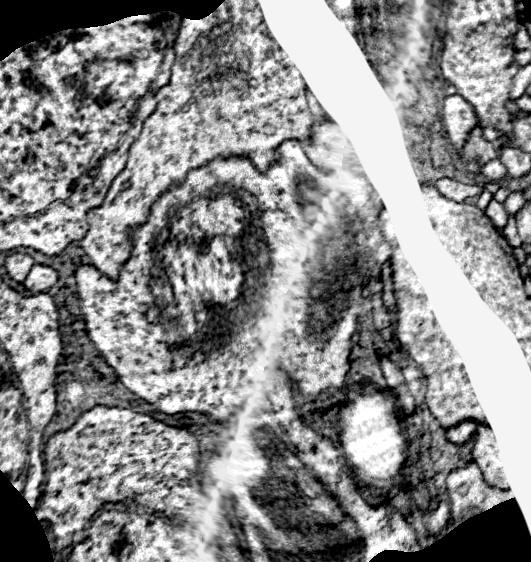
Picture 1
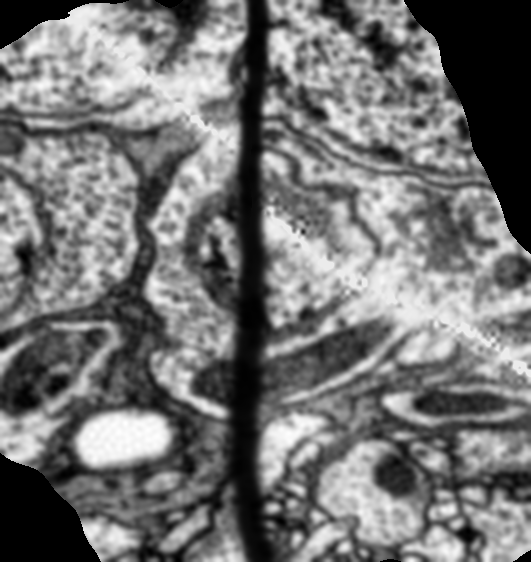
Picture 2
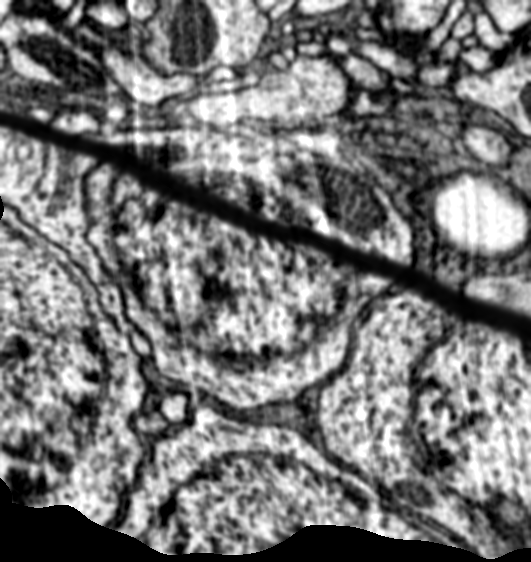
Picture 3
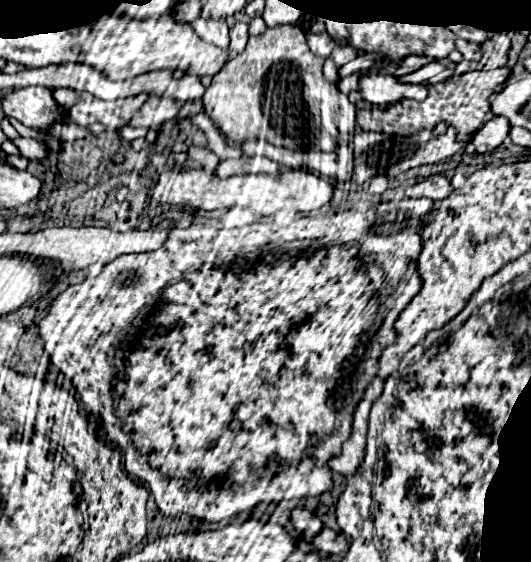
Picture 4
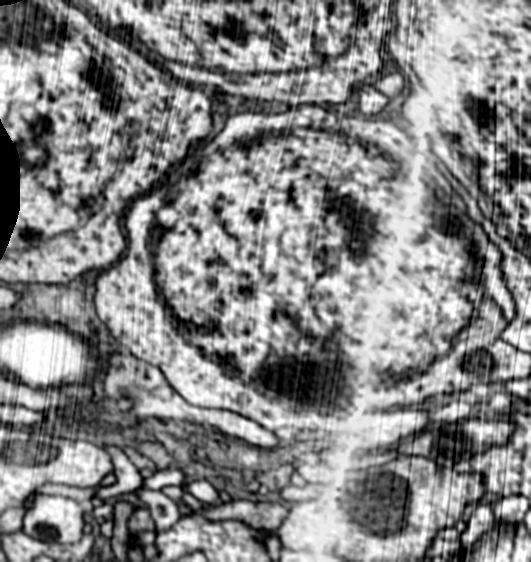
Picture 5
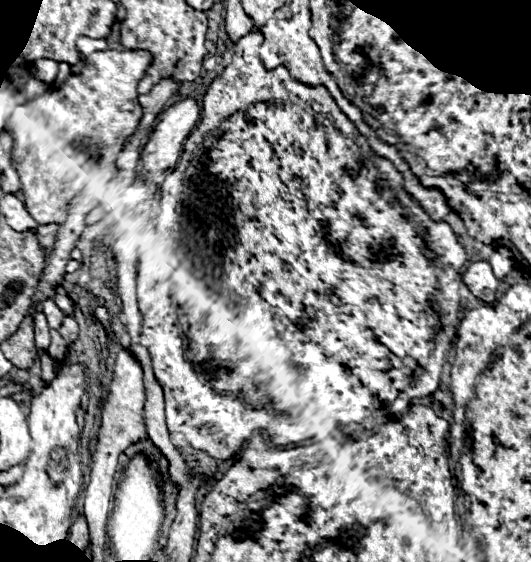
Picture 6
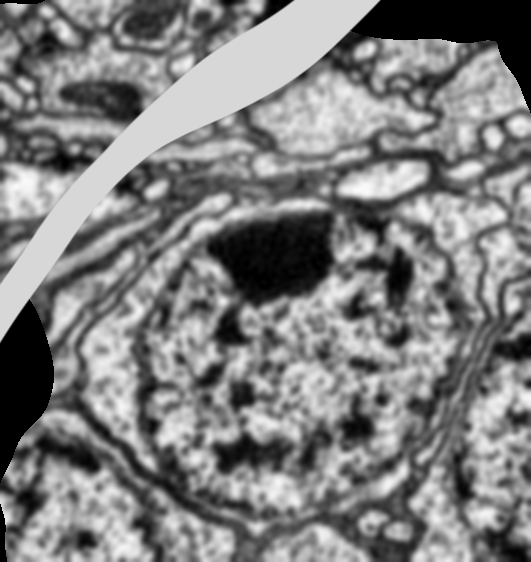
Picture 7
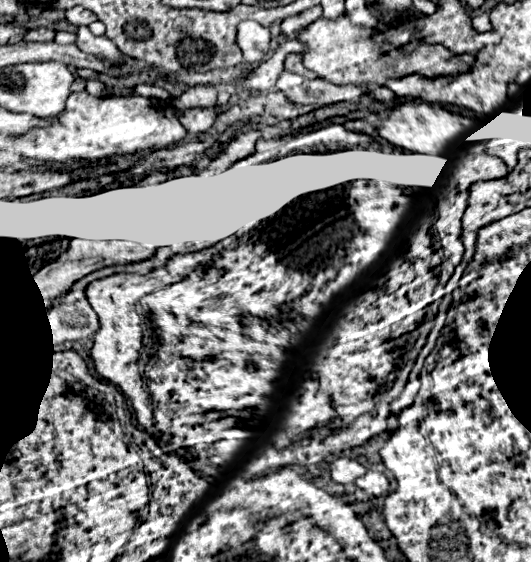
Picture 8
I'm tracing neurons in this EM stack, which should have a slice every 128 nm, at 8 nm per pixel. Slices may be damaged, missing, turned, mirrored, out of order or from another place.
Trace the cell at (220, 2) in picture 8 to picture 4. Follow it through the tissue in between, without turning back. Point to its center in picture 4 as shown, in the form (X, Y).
(227, 3)

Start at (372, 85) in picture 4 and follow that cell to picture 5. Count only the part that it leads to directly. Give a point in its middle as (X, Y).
(510, 509)

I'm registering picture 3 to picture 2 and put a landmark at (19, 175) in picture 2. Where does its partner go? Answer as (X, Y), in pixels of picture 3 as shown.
(422, 452)

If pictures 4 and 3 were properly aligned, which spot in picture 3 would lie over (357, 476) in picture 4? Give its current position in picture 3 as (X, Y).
(118, 352)

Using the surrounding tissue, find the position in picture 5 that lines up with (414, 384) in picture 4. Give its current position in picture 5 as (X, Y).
(505, 215)

